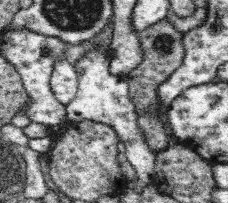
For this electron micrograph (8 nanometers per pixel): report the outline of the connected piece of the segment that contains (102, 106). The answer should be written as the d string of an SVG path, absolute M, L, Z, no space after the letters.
M109 49L90 50L78 60L75 66L78 76L77 93L74 99L65 106L66 122L90 120L110 126L124 143L125 155L133 166L136 176L140 182L148 185L155 175L156 151L152 151L147 142L147 135L144 135L140 129L135 103L128 96L129 85L126 83L126 78L112 75L109 72L109 65Z

